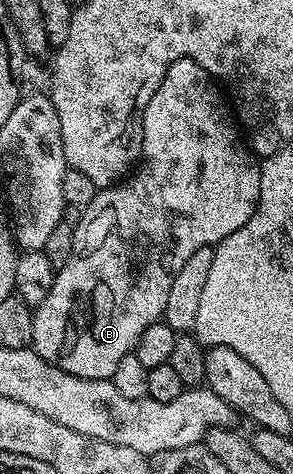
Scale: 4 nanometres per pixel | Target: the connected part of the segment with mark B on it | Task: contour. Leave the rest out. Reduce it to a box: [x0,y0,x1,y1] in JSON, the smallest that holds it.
[32,60,262,379]

